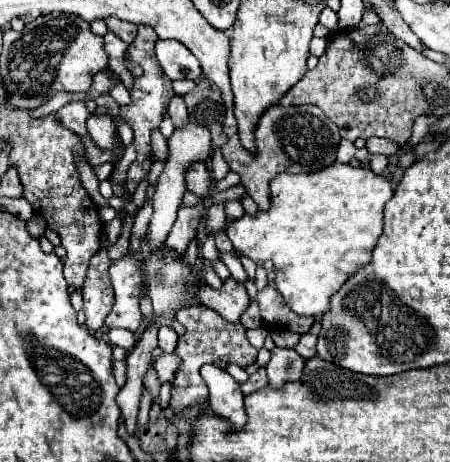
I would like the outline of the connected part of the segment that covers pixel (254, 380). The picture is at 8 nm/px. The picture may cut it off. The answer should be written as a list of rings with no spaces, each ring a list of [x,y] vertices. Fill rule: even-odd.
[[[260,368],[256,374],[252,374],[244,384],[242,384],[242,392],[244,396],[248,396],[250,392],[256,392],[260,388],[264,388],[268,384],[268,378],[266,378],[266,370]]]

